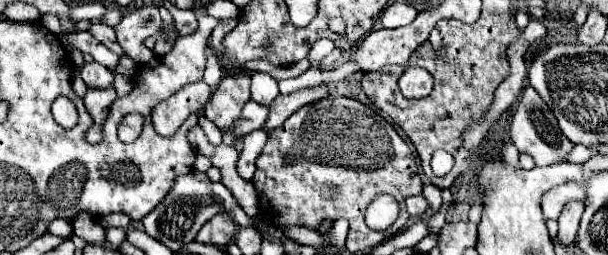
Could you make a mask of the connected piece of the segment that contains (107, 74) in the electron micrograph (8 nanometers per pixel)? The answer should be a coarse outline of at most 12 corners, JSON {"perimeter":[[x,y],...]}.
{"perimeter":[[86,62],[80,76],[88,86],[106,88],[114,74],[98,62]]}

